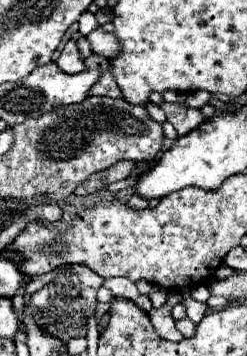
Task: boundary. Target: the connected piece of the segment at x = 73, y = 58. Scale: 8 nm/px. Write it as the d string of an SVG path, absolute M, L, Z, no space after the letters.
M72 40L64 46L64 50L62 50L62 54L58 56L56 64L58 64L58 68L60 68L62 72L66 72L66 74L78 74L78 72L86 70L86 68L84 68L84 60L82 60L80 54L78 54L78 46L76 46L76 42L72 42Z

